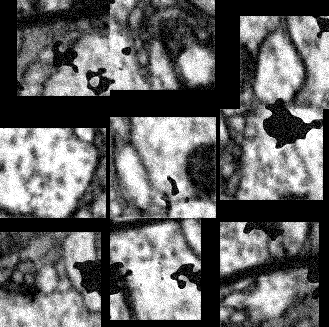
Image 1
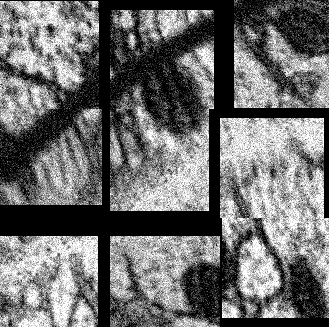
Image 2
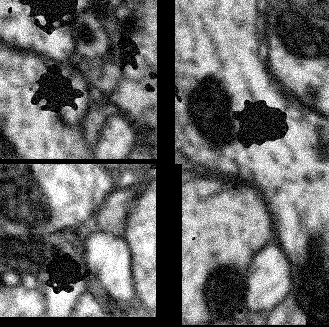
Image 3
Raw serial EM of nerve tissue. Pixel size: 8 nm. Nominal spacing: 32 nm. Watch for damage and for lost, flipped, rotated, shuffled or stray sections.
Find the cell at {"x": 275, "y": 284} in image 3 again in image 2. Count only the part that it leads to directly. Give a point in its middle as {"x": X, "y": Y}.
{"x": 259, "y": 275}

